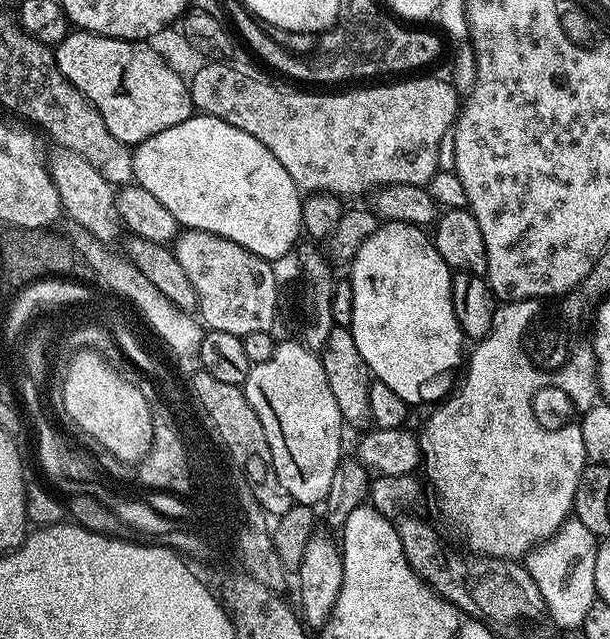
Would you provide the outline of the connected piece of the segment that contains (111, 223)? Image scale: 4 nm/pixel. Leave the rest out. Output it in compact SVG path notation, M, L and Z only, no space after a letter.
M53 145L51 149L46 154L46 165L48 175L52 177L52 183L60 197L63 213L68 213L75 225L82 227L99 242L111 243L111 238L116 234L116 226L118 230L116 190L113 183L107 182L102 172L98 172L94 164L89 164L85 158L78 156L78 152L70 152L70 148L57 145Z

